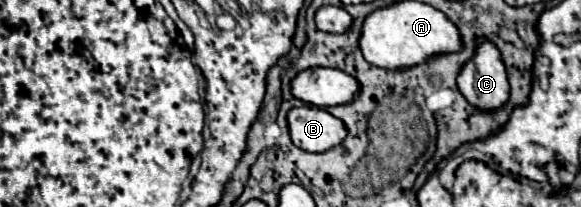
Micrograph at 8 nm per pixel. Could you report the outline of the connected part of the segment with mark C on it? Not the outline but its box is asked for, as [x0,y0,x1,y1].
[457,37,509,109]

